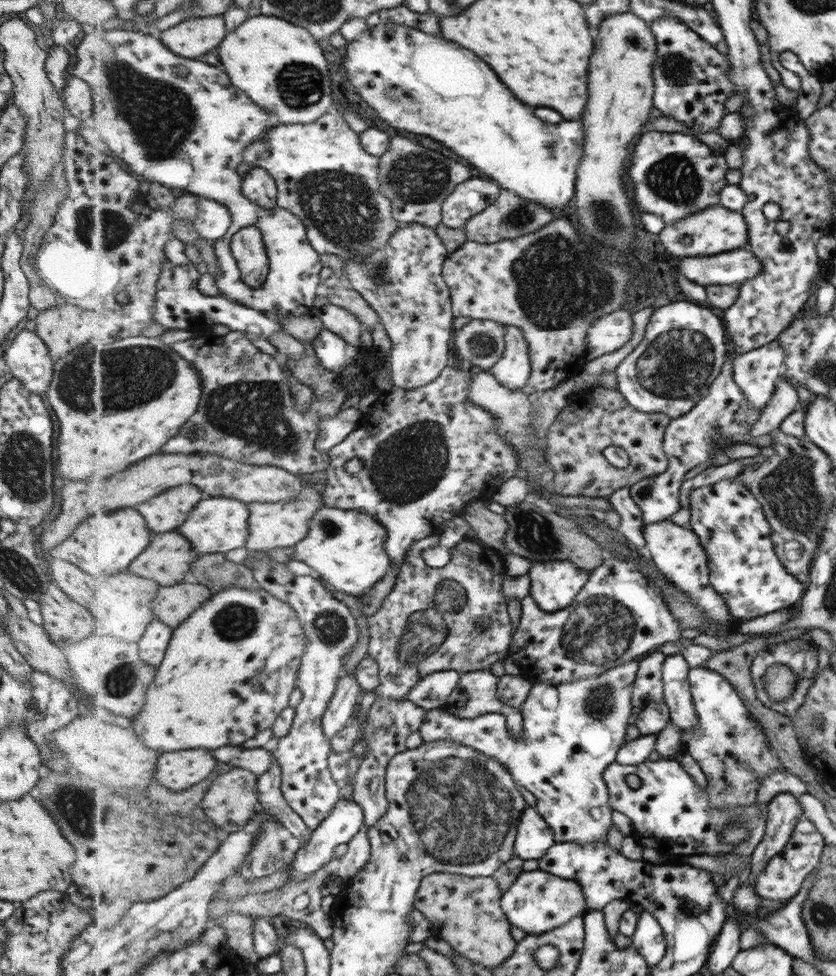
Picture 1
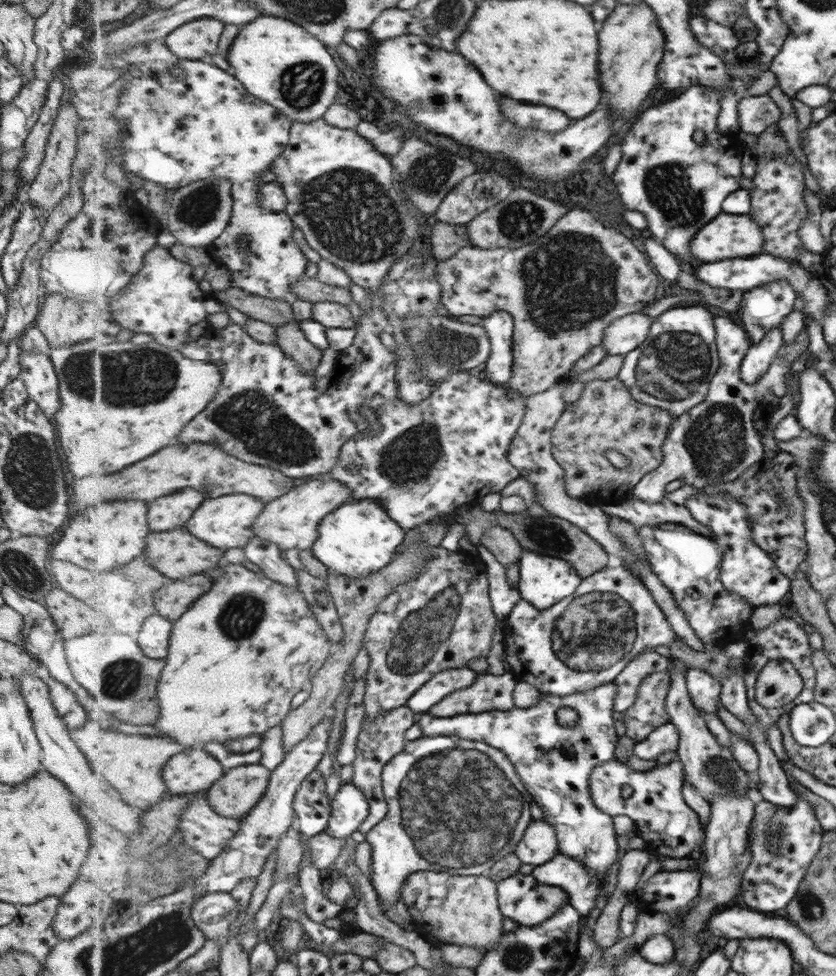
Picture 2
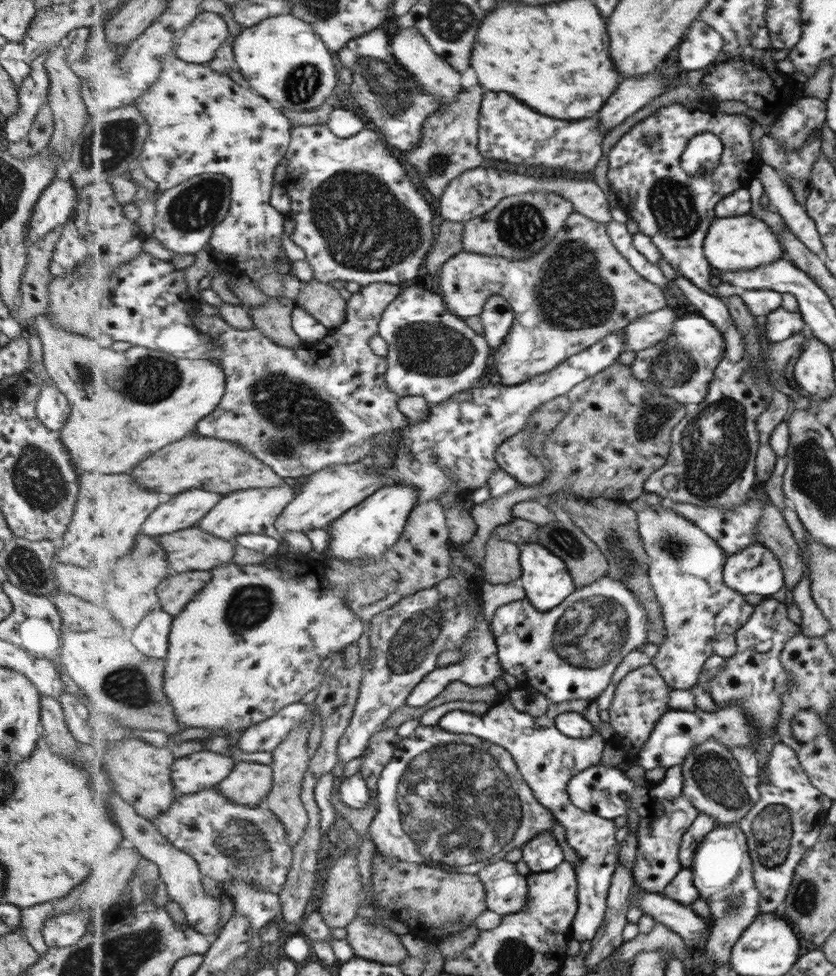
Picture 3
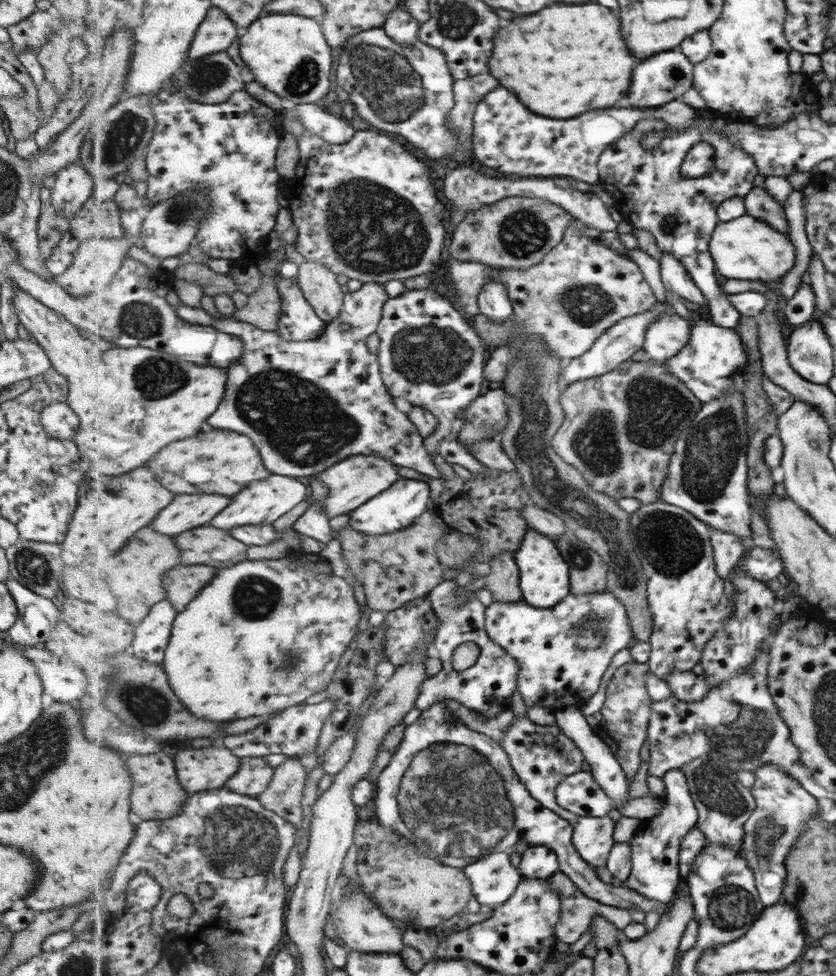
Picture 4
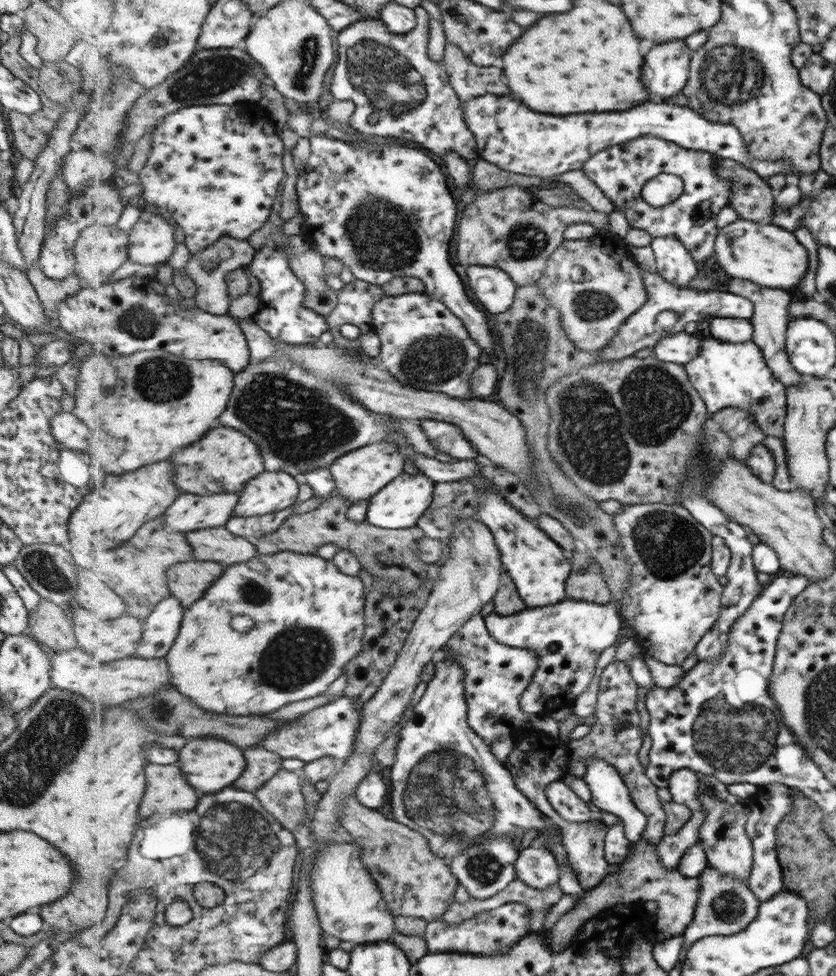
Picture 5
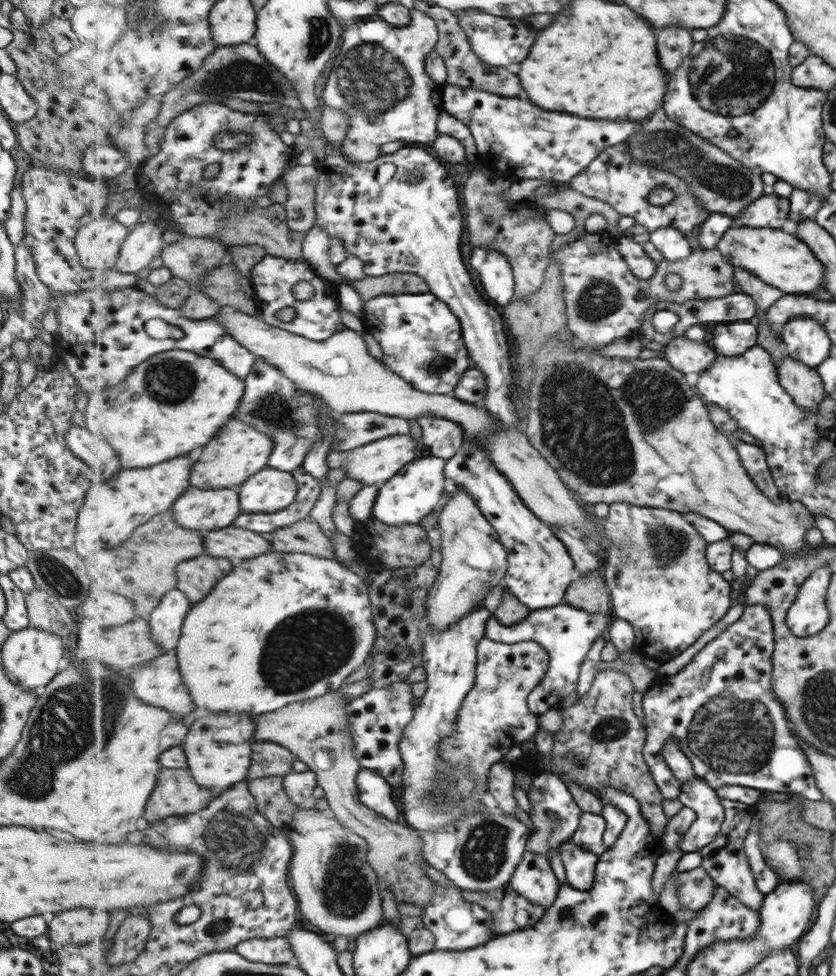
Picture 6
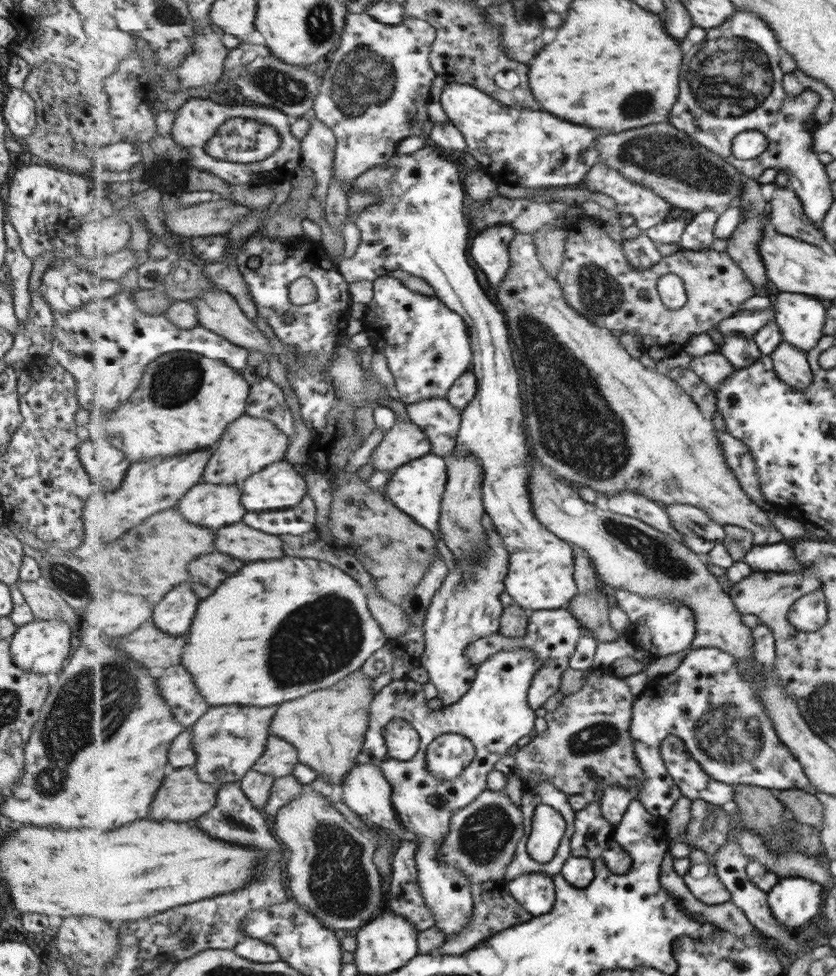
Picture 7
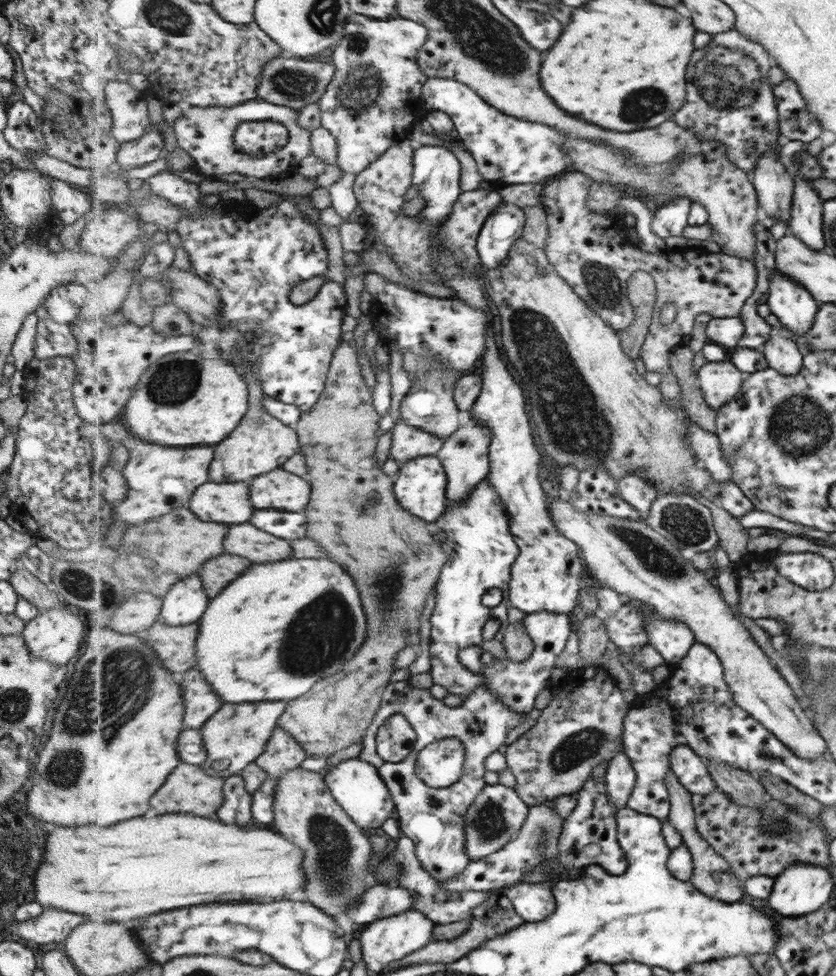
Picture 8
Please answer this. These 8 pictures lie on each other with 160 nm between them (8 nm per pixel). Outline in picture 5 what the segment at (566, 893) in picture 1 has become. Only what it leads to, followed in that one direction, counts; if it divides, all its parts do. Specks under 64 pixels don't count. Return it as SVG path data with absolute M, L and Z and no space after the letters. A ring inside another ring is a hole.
M485 834L477 840L471 840L469 847L449 860L449 865L458 882L466 888L471 897L485 900L504 891L517 879L516 862L519 857L520 851L515 846L514 835Z

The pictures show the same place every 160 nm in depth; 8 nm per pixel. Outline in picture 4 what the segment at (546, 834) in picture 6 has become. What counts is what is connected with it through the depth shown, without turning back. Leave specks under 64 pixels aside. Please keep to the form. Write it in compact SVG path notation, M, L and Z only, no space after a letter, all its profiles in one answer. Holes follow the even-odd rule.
M579 771L565 777L557 787L557 803L573 814L589 817L608 817L611 810L619 810L589 771Z

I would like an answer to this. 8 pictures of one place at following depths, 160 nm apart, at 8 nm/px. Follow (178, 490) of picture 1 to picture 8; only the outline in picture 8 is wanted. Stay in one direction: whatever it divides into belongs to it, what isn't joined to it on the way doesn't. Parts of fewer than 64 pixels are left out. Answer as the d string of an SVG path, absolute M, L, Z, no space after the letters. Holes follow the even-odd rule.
M207 482L189 504L195 514L201 514L205 522L243 524L249 522L255 508L251 502L247 482Z

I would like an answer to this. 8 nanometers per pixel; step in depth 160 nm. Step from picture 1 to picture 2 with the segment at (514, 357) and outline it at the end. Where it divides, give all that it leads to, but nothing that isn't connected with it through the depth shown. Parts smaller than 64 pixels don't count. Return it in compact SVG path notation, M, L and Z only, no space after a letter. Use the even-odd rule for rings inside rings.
M493 311L484 318L483 326L492 341L492 356L484 372L491 382L507 386L514 368L514 319L507 311Z

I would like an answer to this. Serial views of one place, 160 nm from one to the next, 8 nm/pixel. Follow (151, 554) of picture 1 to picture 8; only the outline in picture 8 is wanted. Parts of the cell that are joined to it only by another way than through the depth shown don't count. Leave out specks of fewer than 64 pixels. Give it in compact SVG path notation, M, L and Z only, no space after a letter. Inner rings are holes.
M253 524L233 526L229 530L229 538L225 538L225 550L253 562L277 562L293 556L293 548L287 540L275 538Z

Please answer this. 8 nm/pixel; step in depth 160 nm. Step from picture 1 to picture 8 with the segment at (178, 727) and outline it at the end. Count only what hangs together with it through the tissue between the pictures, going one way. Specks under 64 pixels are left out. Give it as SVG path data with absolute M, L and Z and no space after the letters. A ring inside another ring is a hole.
M293 558L293 560L285 560L285 562L255 564L241 578L237 578L237 582L231 582L217 598L211 599L208 610L199 621L200 636L198 636L196 644L196 654L199 658L199 668L203 670L205 678L211 682L211 686L217 690L225 703L295 700L295 698L303 697L320 680L332 677L343 669L349 660L355 658L355 654L361 650L361 646L367 638L368 622L365 618L365 612L363 612L363 604L361 604L361 596L359 596L359 590L355 586L355 580L345 572L347 571L341 564L335 563L331 559Z

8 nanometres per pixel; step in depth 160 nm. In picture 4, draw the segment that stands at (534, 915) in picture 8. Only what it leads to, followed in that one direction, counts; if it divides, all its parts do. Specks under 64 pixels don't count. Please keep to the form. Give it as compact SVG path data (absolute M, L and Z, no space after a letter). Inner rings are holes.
M533 845L521 854L519 868L526 878L550 878L560 870L560 862L552 848Z

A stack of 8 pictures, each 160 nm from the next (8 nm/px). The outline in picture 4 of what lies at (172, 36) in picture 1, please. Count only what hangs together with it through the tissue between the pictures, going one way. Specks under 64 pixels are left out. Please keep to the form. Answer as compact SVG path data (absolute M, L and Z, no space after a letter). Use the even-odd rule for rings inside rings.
M213 6L193 39L188 59L199 60L209 54L224 52L238 36L237 23L222 8Z

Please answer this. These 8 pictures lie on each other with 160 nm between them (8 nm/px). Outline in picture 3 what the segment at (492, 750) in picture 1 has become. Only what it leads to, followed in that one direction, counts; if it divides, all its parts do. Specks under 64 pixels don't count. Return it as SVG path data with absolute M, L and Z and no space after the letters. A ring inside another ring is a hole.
M508 697L500 699L483 716L464 710L454 710L445 714L440 724L447 732L472 734L504 746L513 755L516 765L533 789L537 800L551 810L565 828L567 843L581 860L579 865L575 866L580 907L572 926L574 938L581 942L592 941L605 924L609 891L615 869L621 862L621 849L620 842L615 838L618 829L616 822L581 810L571 803L568 793L568 784L573 777L601 762L605 752L605 741L598 733L582 740L570 738L556 727L556 718L564 712L577 711L584 714L593 725L597 725L601 724L599 710L598 698L587 698L563 703L551 702L549 710L543 716L535 717L517 710L512 699Z

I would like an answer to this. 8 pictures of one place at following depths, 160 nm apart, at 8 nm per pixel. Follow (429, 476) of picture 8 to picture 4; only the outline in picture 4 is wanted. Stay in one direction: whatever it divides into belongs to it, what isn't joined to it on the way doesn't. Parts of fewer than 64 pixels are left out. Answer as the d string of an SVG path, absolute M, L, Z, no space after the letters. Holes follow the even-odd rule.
M401 478L395 485L390 486L383 493L378 494L369 502L355 509L349 520L349 528L363 532L367 536L385 536L412 526L431 504L431 490L427 481Z

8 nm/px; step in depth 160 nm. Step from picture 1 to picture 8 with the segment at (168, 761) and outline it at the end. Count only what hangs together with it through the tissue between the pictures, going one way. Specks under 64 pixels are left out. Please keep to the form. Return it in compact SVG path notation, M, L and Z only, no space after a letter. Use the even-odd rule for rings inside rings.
M288 701L224 703L213 718L200 729L209 754L205 762L205 768L209 770L209 774L229 778L237 773L241 774L246 766L255 763L257 758L265 752L287 708Z

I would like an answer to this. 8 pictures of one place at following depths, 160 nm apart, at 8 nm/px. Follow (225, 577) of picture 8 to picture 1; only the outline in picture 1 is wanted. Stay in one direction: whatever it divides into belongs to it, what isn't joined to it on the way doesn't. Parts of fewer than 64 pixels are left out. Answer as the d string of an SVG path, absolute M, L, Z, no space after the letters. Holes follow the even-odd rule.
M189 579L183 584L161 588L153 600L153 612L161 622L176 629L212 596L207 586Z

